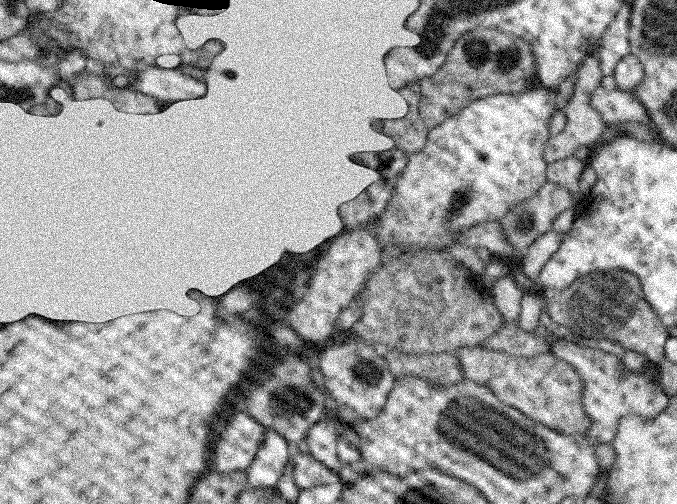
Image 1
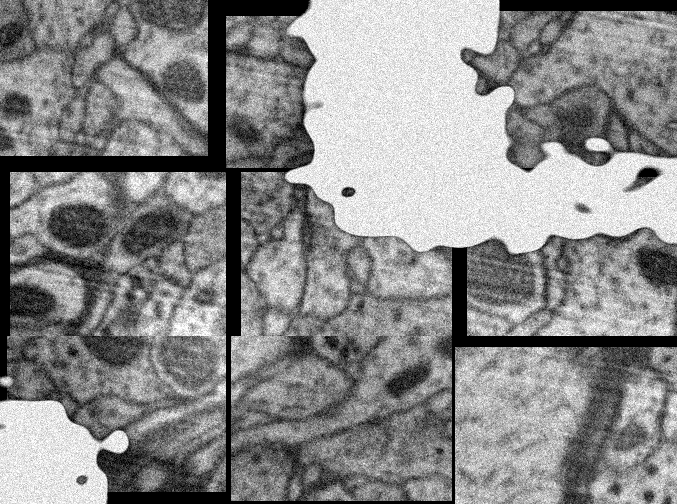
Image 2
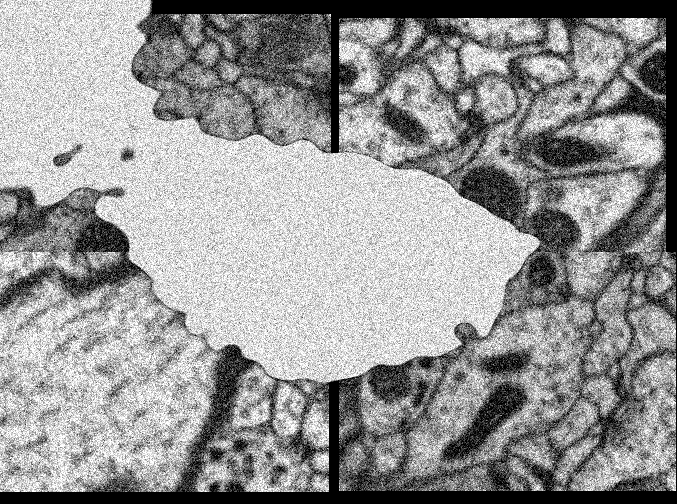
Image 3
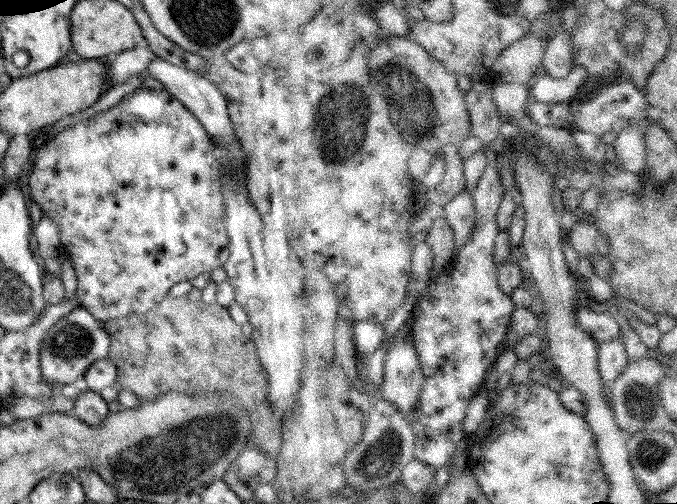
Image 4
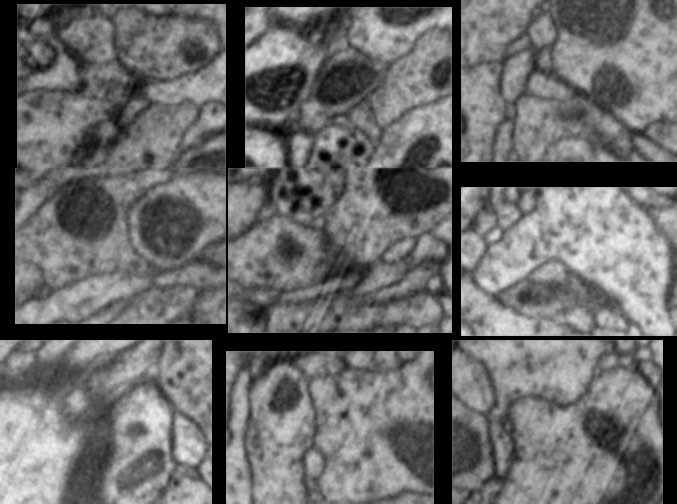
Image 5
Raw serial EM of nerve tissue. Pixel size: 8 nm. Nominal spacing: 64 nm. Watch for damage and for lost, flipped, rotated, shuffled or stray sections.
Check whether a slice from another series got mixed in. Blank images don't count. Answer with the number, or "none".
4

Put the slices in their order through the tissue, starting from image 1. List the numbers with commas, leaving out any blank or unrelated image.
1, 3, 2, 5

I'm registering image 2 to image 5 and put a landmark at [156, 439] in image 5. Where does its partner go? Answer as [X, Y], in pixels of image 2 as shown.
[646, 408]

